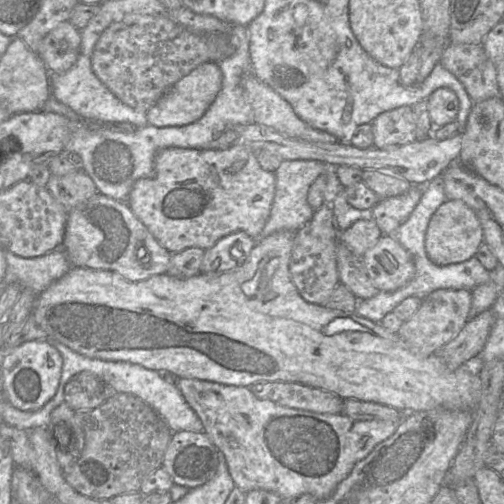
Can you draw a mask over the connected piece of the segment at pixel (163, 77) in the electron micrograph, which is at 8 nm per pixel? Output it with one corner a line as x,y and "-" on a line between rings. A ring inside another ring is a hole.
129,14
99,37
91,57
98,79
124,104
146,112
181,78
205,62
222,61
235,52
231,36
195,32
167,15

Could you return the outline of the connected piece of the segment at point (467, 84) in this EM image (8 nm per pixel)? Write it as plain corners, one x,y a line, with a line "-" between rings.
448,44
445,48
441,64
455,75
463,84
474,103
499,96
497,83
497,66
487,57
481,44

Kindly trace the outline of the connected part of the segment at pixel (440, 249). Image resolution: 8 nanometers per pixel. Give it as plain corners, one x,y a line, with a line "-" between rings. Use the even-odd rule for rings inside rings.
448,200
430,219
425,249
433,263
446,266
474,257
483,242
483,229
475,212
461,200

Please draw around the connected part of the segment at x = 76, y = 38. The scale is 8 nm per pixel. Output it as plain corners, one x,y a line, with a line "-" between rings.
64,21
41,40
38,55
50,74
63,74
77,61
80,45
80,30

